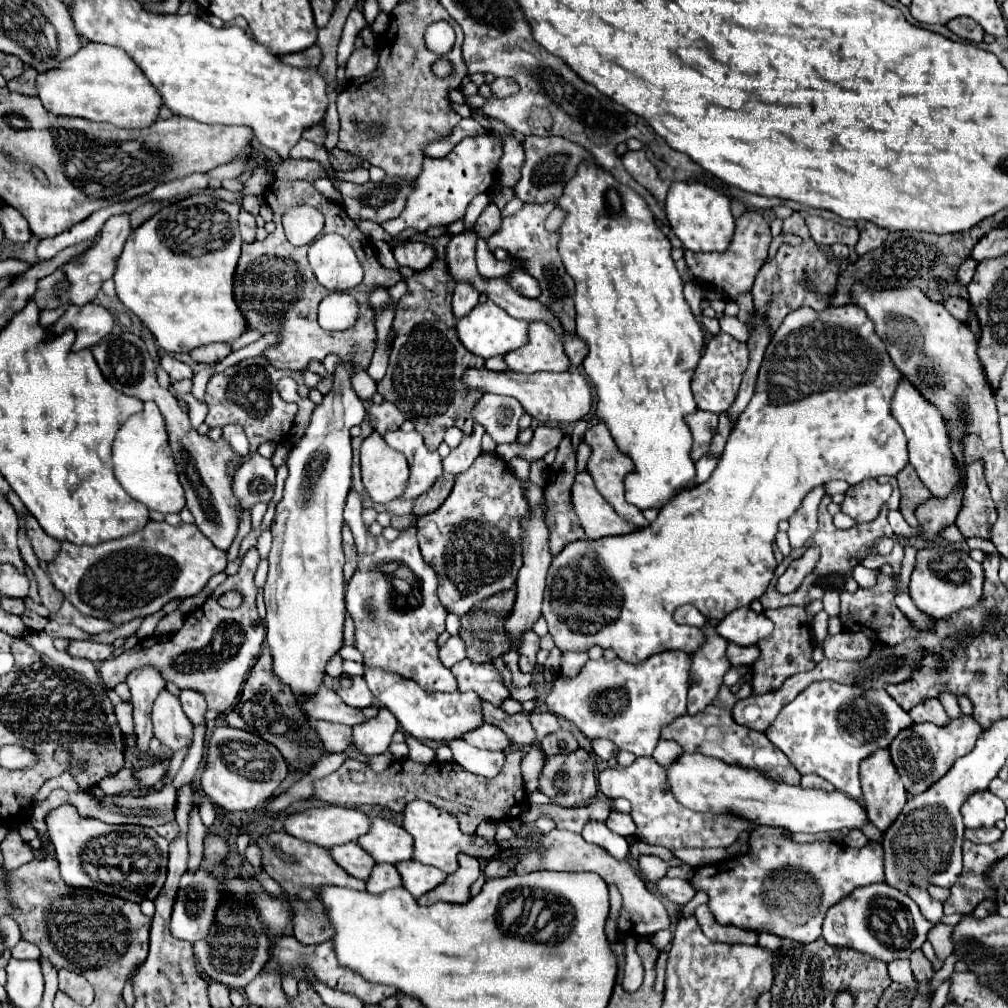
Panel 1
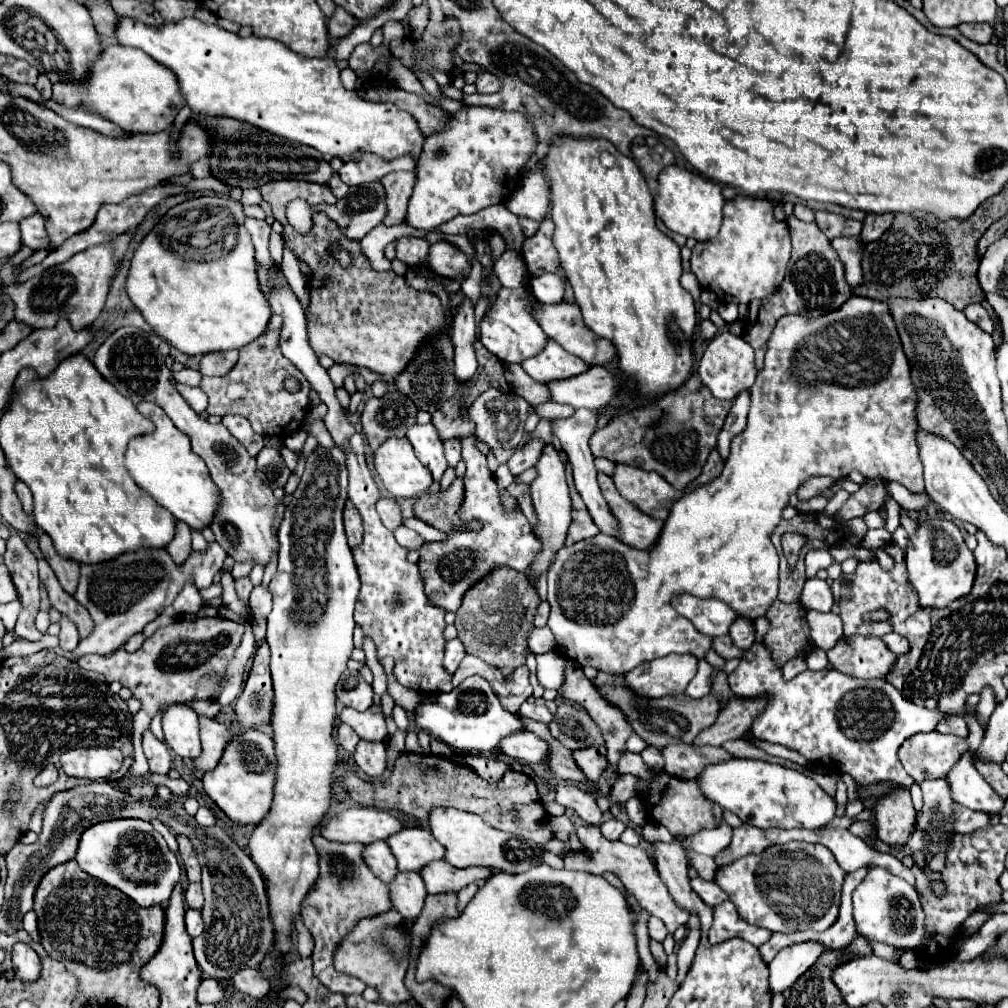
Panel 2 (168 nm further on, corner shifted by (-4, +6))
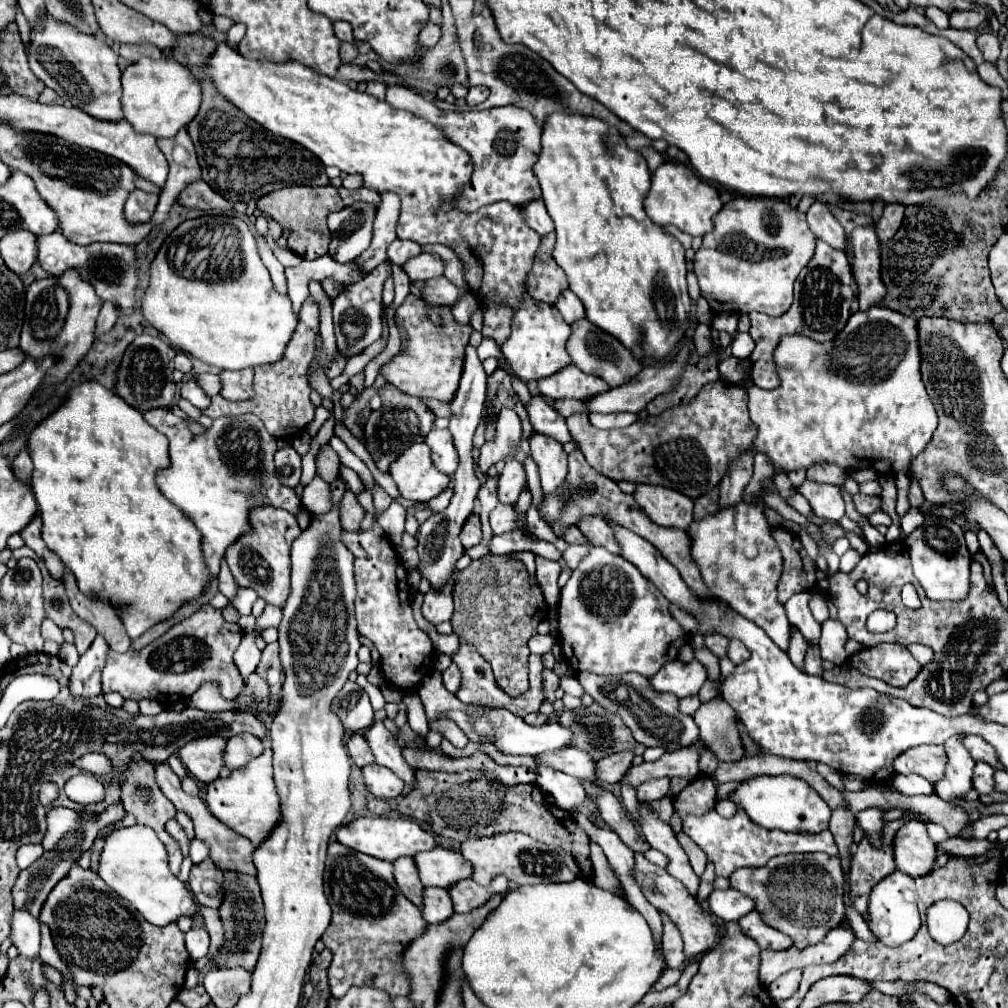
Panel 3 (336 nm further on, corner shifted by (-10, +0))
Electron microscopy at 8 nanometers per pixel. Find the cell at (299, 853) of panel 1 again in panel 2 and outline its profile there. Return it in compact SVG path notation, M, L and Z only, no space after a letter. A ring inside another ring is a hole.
M321 834L313 836L313 844L319 852L321 872L319 872L315 890L305 898L305 904L303 904L305 928L315 938L315 950L311 954L313 972L331 992L339 992L345 996L363 994L363 990L367 986L355 976L337 972L333 966L333 956L335 956L339 944L345 940L345 936L355 928L355 924L361 918L371 918L371 916L389 912L393 908L389 886L385 882L381 882L373 872L369 872L369 866L363 860L365 848L361 848L361 844L331 842L331 840L323 838ZM333 856L335 856L335 866L331 864Z

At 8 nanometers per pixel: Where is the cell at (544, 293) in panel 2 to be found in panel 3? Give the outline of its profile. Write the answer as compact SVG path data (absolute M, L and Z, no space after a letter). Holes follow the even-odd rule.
M563 290L563 294L559 294L555 308L561 312L563 320L569 324L579 318L585 318L585 308L583 308L581 300L571 290Z

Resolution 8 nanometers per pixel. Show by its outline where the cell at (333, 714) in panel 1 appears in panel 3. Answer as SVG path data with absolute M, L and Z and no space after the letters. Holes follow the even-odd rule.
M381 720L373 722L365 730L363 736L365 736L365 740L369 742L369 746L373 750L373 756L375 756L377 764L387 766L389 770L393 770L401 780L405 780L405 784L409 784L409 786L415 784L413 768L403 760L397 738L385 728L385 724Z

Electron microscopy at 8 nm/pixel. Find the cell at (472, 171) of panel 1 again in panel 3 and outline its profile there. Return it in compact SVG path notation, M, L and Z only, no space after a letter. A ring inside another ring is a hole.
M387 86L387 102L393 108L409 110L415 116L431 122L447 136L447 140L461 146L471 156L473 174L471 174L471 180L453 198L455 208L463 212L475 212L499 200L507 200L515 206L525 206L527 202L541 196L539 182L531 166L535 164L535 158L541 150L543 130L527 110L521 110L517 106L501 106L501 108L489 108L489 110L445 112L445 110L439 110L433 102L425 100L423 96L403 86Z

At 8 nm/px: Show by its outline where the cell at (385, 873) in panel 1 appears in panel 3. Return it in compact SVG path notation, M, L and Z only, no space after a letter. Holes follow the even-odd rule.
M423 888L423 920L429 924L439 924L453 914L449 892L443 888Z

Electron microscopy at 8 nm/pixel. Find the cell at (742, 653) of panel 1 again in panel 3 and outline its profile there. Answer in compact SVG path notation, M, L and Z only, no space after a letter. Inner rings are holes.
M707 634L707 636L705 636L705 644L707 644L707 648L709 648L717 658L725 658L725 656L727 656L729 638L723 638L721 634Z

